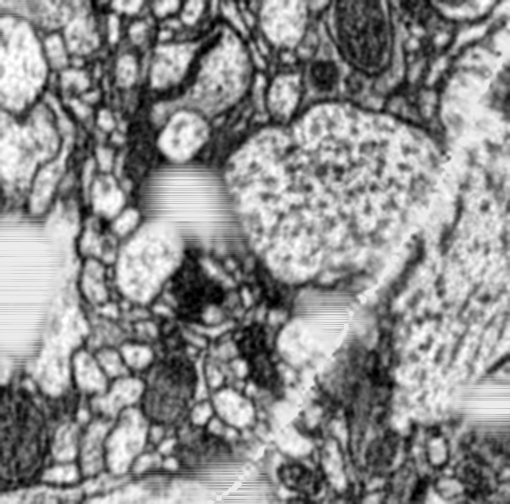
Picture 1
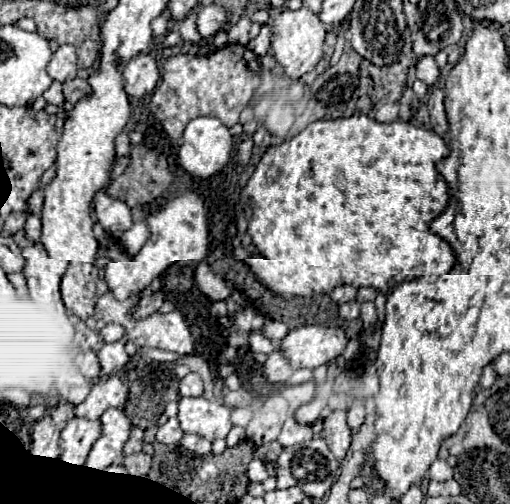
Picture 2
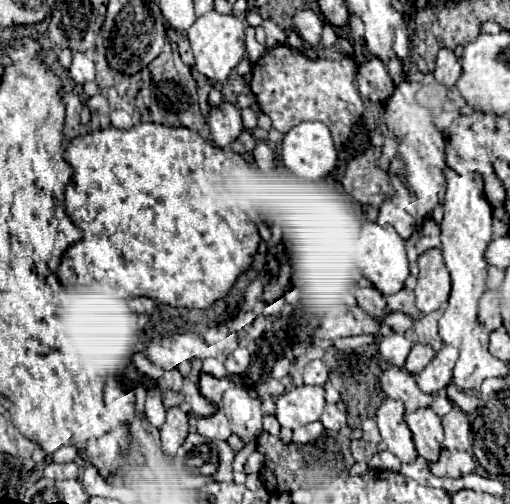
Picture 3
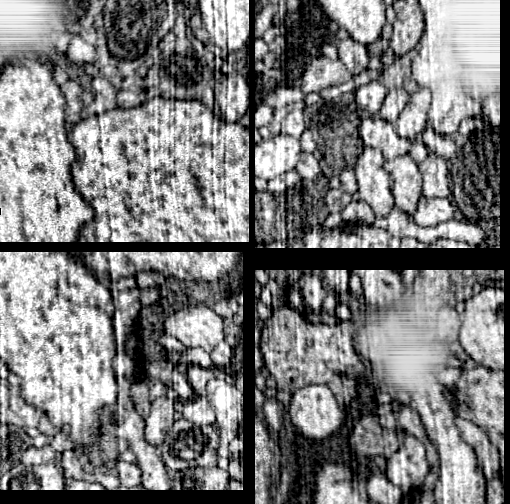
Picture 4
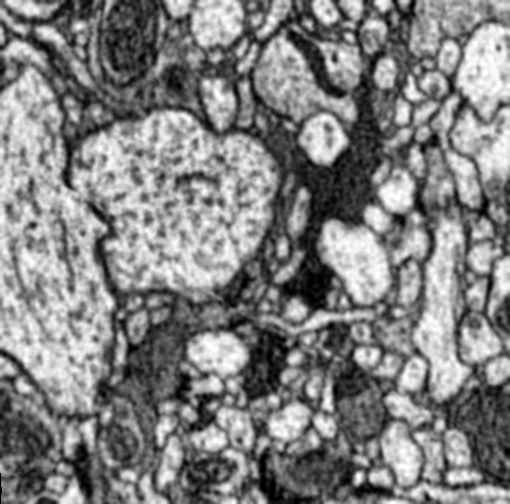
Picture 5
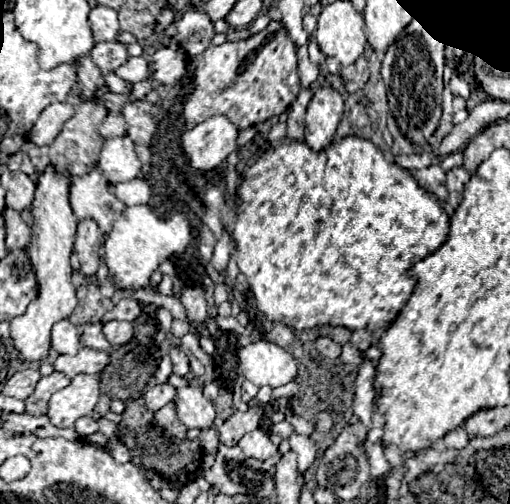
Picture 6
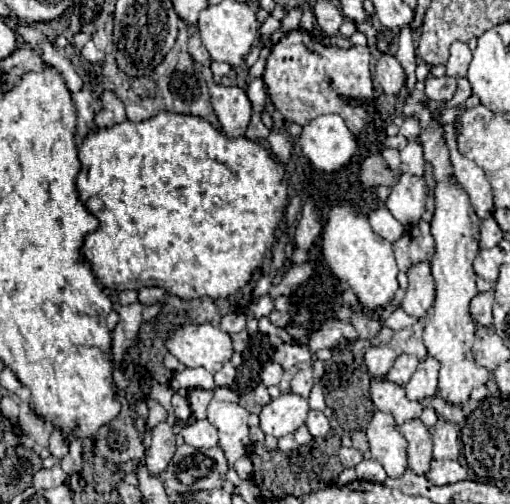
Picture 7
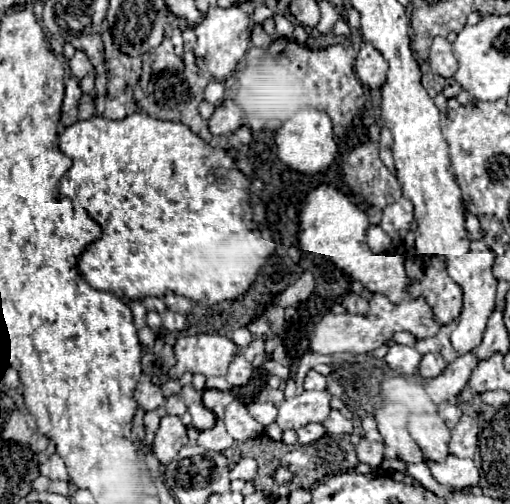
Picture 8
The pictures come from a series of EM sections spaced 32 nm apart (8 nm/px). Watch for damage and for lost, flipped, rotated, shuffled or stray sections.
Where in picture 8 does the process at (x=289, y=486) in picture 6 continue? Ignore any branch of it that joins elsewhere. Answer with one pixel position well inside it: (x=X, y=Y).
(x=170, y=438)

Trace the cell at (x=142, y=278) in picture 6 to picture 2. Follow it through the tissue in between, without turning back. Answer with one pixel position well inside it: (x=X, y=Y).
(x=178, y=243)

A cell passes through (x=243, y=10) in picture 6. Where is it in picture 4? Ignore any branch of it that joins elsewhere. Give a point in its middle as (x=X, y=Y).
(x=314, y=292)

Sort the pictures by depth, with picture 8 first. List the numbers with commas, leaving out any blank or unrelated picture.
8, 2, 3, 4, 7, 1, 5, 6

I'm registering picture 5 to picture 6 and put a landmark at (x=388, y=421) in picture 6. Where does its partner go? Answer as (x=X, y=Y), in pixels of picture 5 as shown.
(x=90, y=383)

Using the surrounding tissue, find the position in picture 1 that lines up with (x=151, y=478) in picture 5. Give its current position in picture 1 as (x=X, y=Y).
(x=353, y=486)

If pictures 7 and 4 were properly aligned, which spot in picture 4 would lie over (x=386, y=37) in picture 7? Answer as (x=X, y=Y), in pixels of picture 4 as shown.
(x=371, y=309)

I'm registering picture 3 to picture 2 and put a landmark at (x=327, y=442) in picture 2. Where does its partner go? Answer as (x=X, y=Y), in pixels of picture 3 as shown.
(x=183, y=438)

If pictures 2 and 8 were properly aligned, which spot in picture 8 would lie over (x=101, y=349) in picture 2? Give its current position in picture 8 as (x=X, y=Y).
(x=416, y=352)

